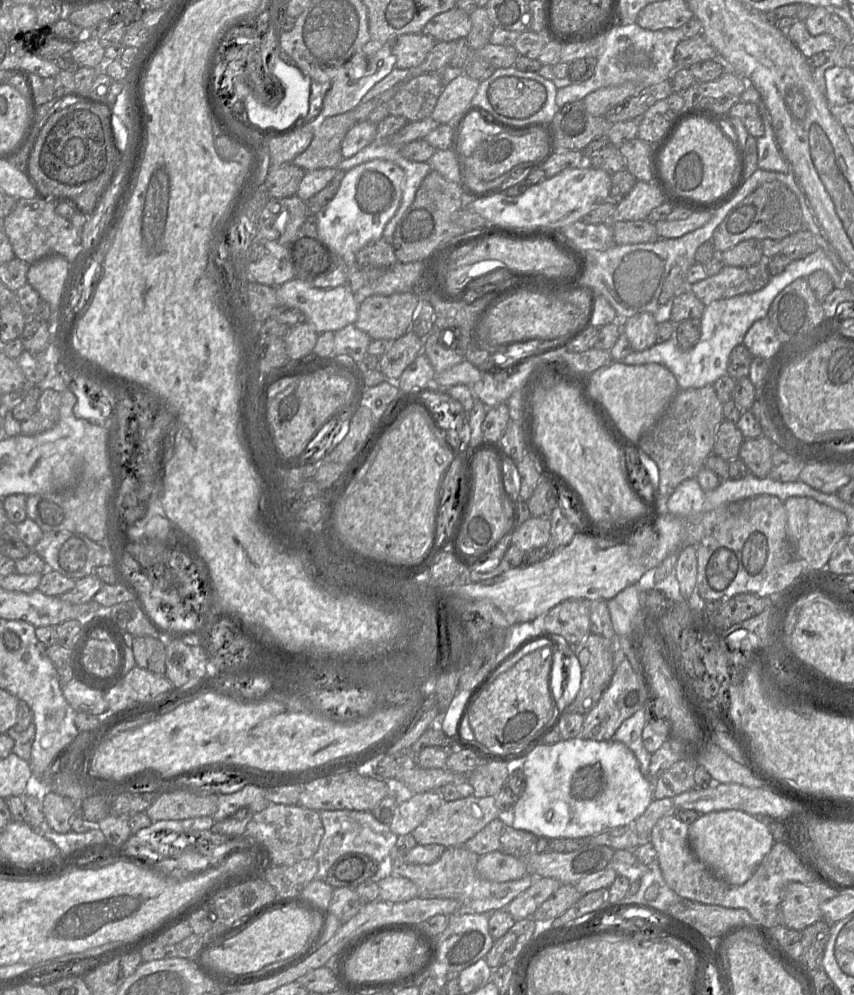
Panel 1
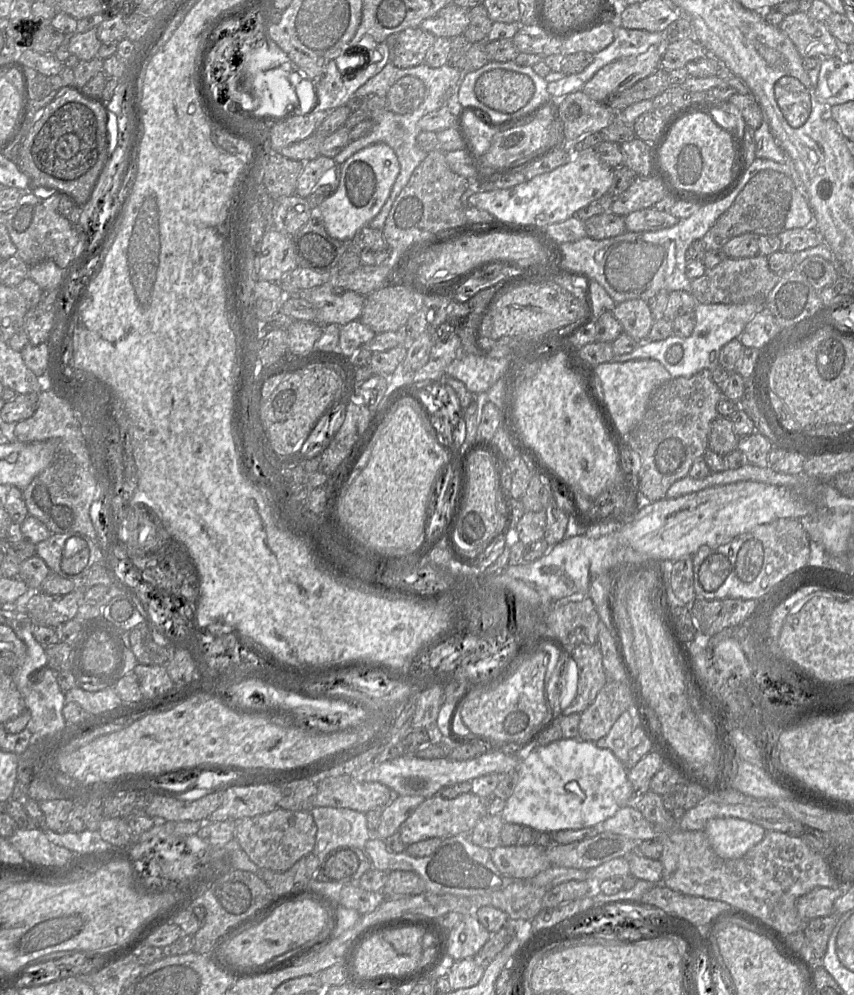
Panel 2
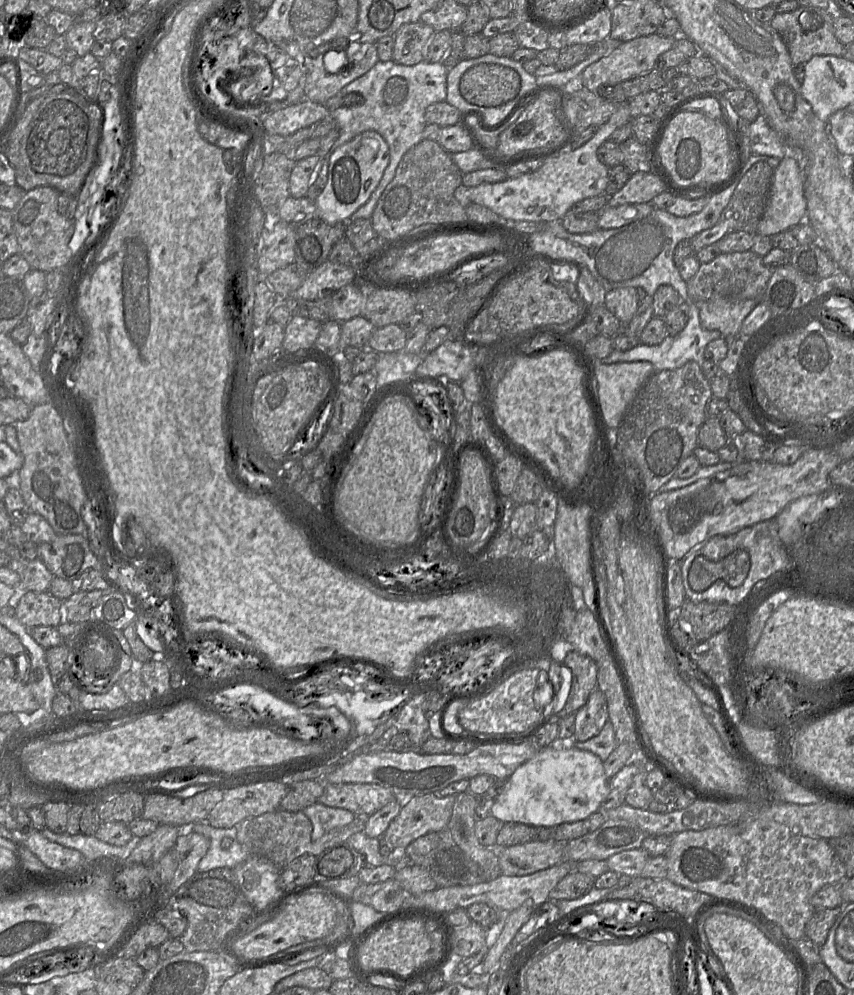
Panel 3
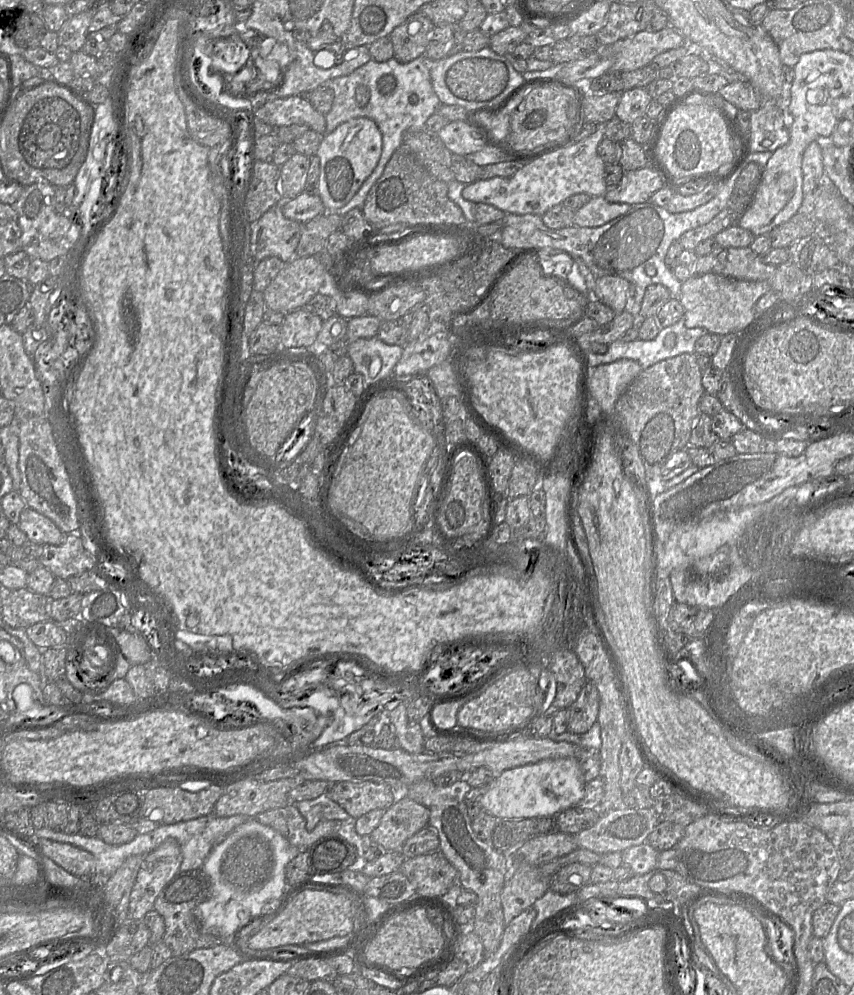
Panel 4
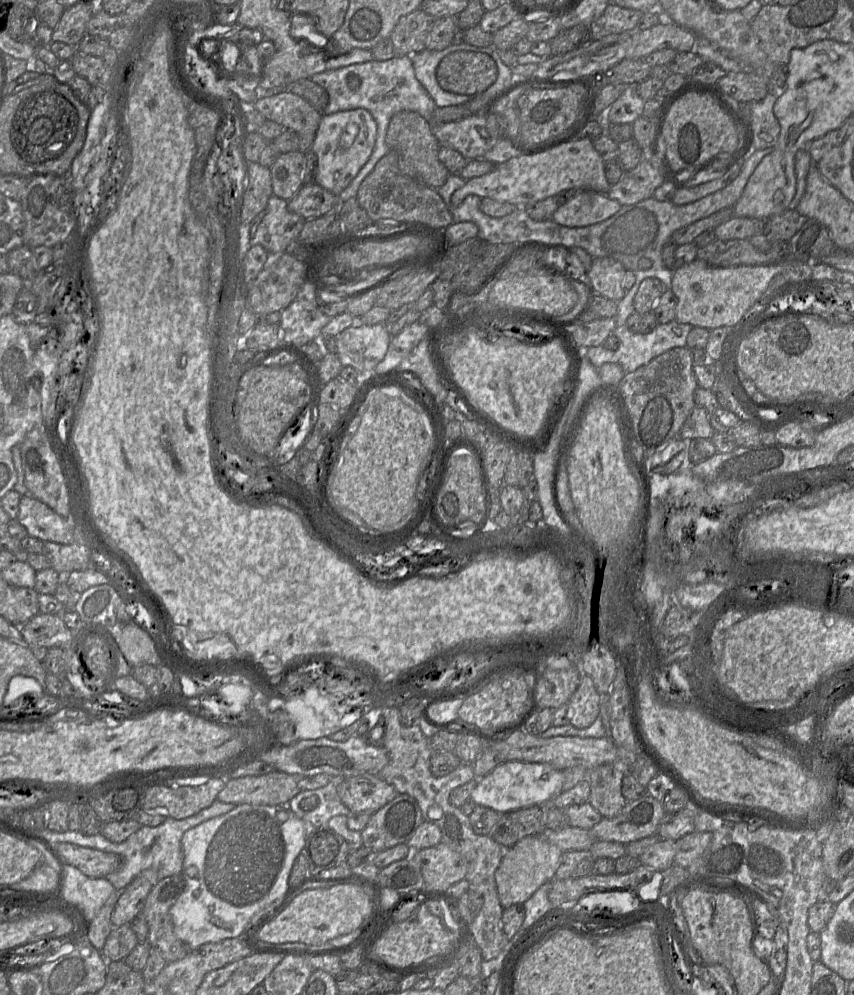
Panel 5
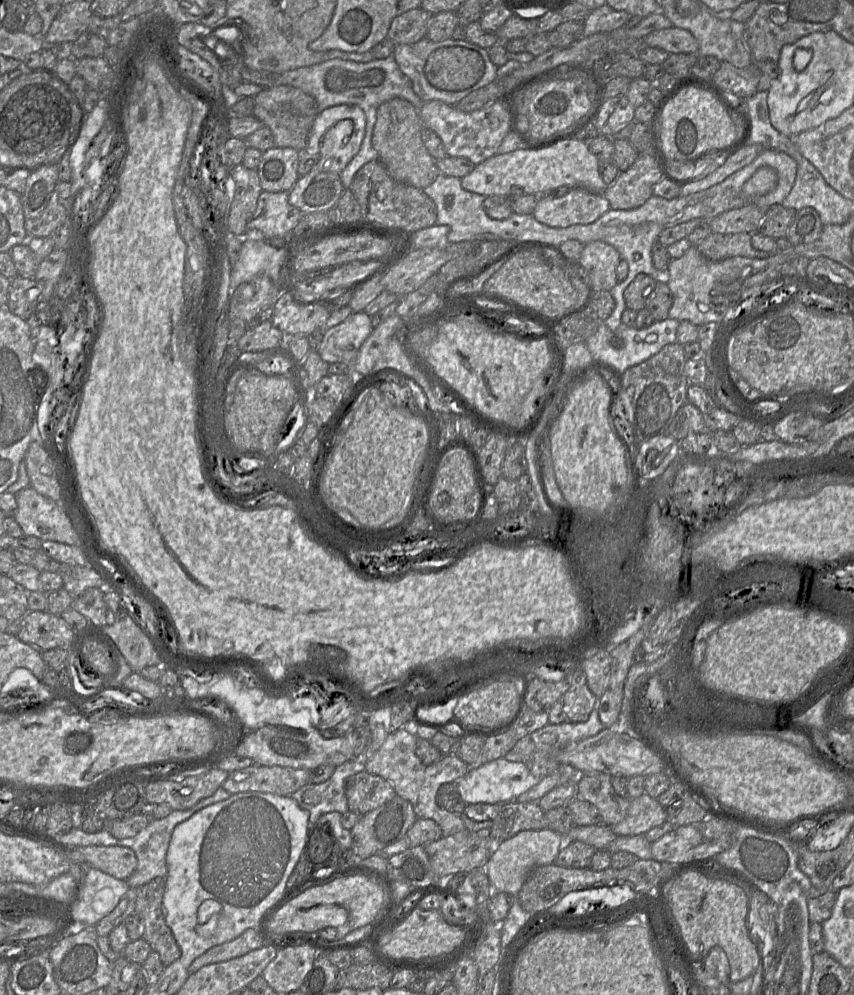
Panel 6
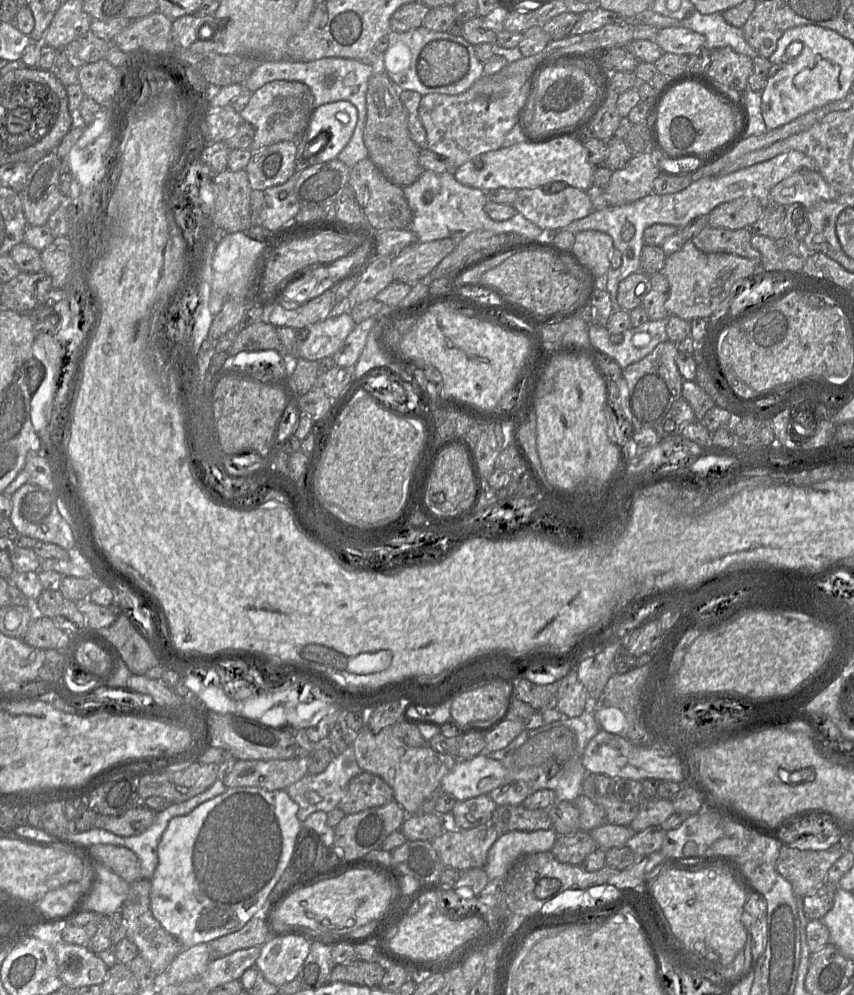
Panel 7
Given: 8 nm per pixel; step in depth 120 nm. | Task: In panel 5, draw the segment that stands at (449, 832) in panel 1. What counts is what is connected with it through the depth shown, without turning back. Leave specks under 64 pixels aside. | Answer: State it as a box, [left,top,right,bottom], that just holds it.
[361,794,423,853]

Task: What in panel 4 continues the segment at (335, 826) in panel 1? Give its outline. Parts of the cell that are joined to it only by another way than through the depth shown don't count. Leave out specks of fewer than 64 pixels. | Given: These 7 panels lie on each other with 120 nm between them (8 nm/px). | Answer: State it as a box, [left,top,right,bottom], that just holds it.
[295,793,352,831]

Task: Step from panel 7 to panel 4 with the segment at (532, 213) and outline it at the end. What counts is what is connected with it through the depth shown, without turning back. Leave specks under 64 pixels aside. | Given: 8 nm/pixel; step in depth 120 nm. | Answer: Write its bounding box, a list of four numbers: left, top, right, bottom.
[573,196,630,227]

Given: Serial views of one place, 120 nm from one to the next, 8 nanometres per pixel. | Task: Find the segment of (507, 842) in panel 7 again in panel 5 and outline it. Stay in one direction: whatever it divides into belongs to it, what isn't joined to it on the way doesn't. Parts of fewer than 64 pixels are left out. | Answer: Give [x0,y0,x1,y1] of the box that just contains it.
[495,835,563,909]

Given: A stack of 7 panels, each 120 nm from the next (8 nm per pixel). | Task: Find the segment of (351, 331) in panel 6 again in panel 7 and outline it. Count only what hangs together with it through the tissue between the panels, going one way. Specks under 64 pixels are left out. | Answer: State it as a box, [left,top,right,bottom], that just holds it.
[298,313,355,361]

